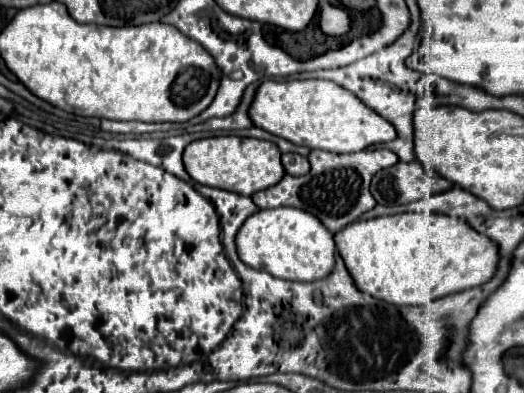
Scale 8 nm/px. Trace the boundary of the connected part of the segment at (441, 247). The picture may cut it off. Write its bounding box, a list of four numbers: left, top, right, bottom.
[335,213,497,305]

